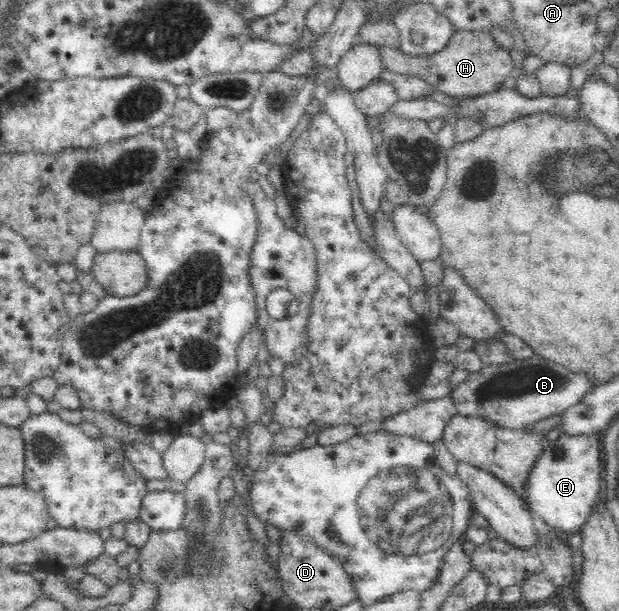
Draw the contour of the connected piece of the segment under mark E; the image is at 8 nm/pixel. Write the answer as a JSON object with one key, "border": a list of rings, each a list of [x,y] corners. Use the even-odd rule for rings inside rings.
{"border":[[[560,435],[542,447],[529,471],[525,507],[545,528],[563,535],[578,532],[599,499],[601,459],[596,435]]]}

